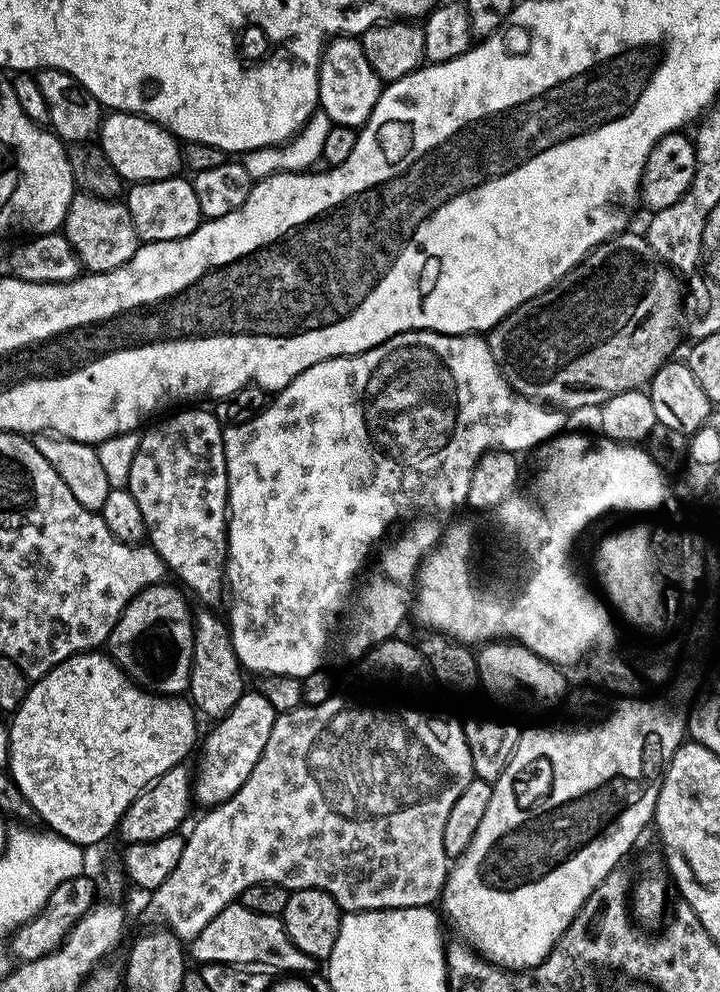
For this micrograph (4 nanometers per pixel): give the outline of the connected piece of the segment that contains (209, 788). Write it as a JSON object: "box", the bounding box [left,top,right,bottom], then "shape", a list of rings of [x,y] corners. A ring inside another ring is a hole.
{"box":[194,691,278,806],"shape":[[[245,691],[244,697],[217,723],[220,725],[204,744],[204,765],[200,768],[200,777],[194,780],[194,796],[199,803],[201,800],[207,806],[224,804],[247,782],[264,757],[264,749],[273,743],[278,728],[276,719],[278,713],[263,691]]]}

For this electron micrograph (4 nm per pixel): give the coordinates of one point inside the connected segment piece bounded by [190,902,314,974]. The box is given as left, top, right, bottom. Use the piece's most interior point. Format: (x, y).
(239, 935)

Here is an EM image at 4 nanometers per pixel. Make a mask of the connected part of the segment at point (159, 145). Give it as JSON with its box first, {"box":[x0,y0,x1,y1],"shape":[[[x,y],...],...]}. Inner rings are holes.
{"box":[98,111,186,184],"shape":[[[109,111],[102,121],[98,143],[121,180],[132,184],[179,176],[182,172],[180,167],[184,168],[186,164],[185,153],[180,153],[181,141],[163,124],[146,116],[139,116],[137,112]]]}

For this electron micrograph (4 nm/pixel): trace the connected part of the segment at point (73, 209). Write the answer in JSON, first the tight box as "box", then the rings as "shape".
{"box":[62,194,142,273],"shape":[[[91,194],[73,196],[62,231],[64,237],[74,246],[81,265],[89,273],[109,272],[130,262],[136,251],[142,246],[128,205],[119,199],[107,200]]]}

